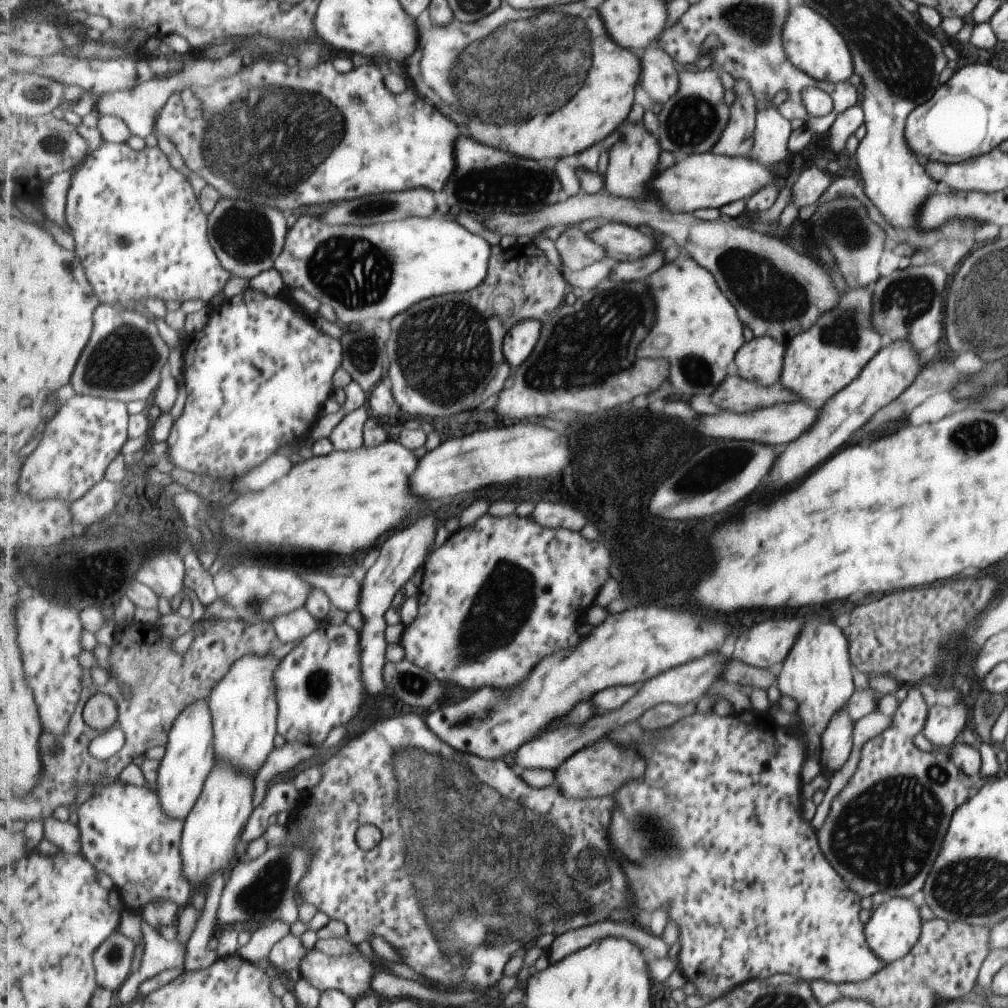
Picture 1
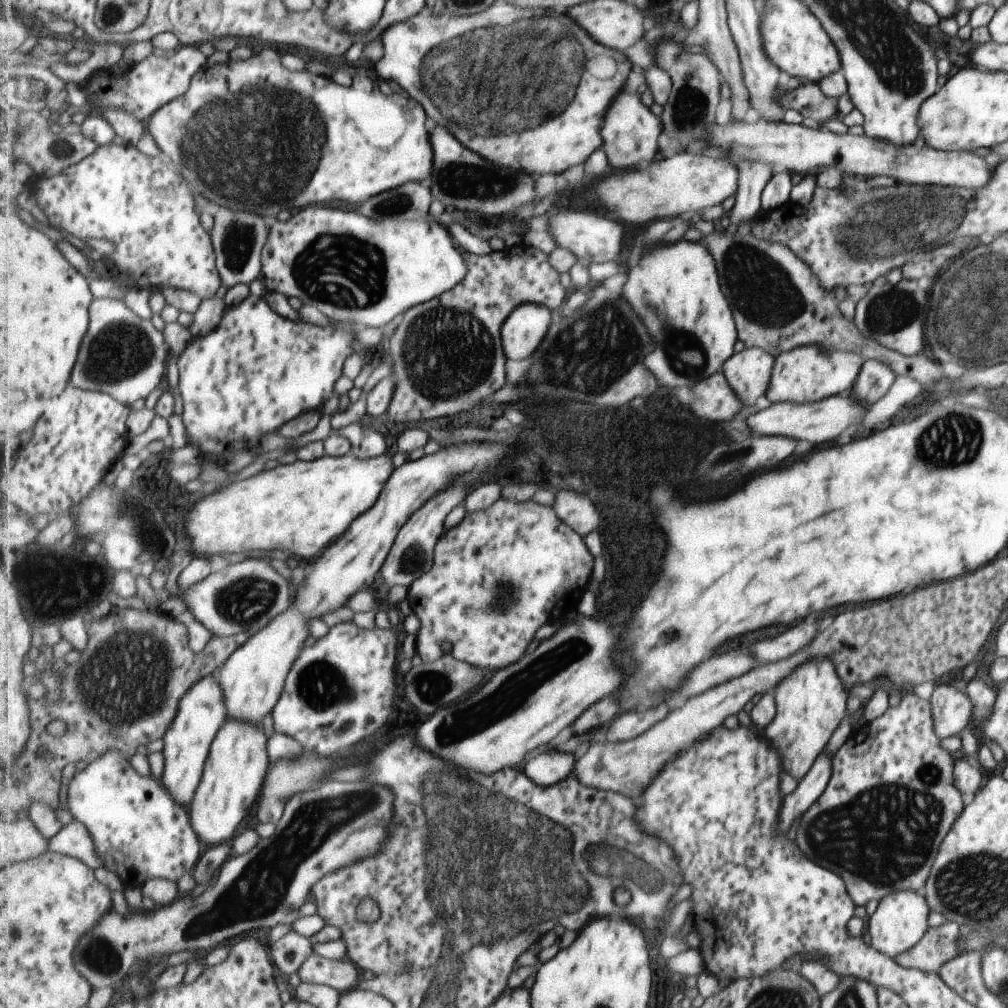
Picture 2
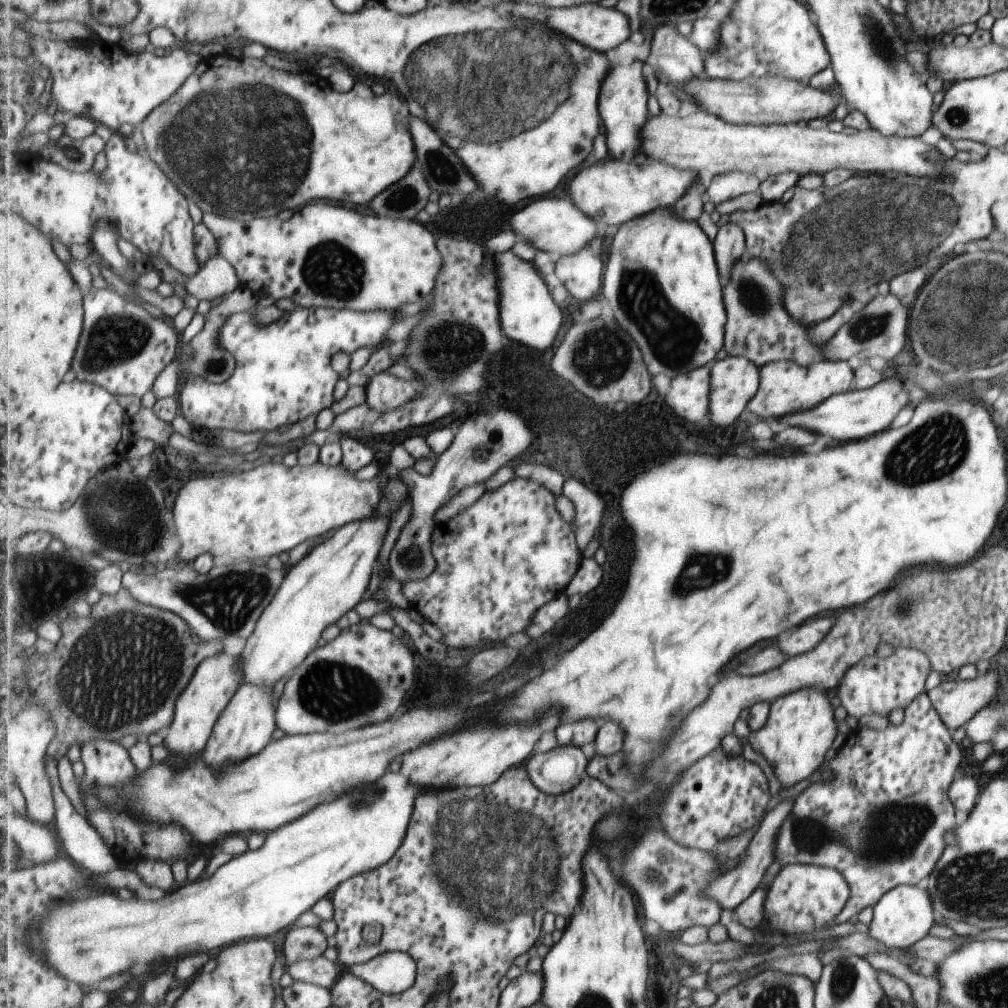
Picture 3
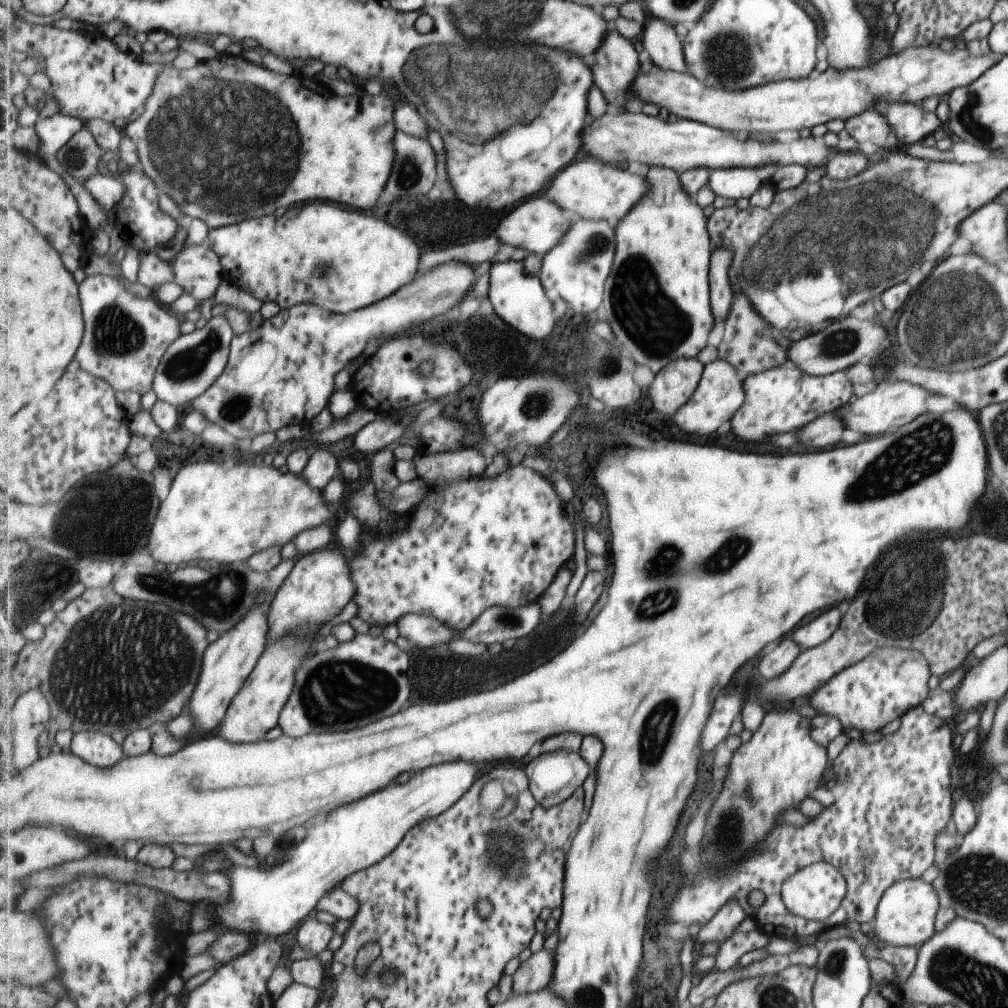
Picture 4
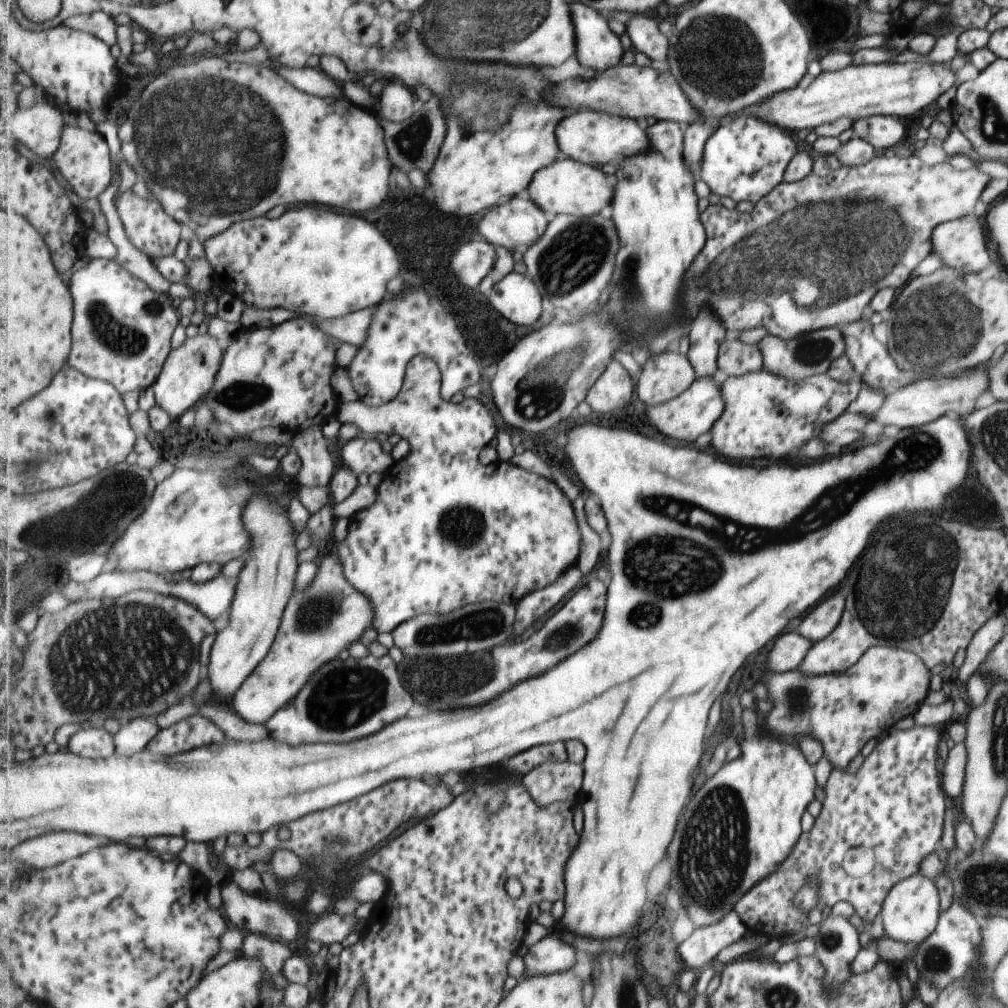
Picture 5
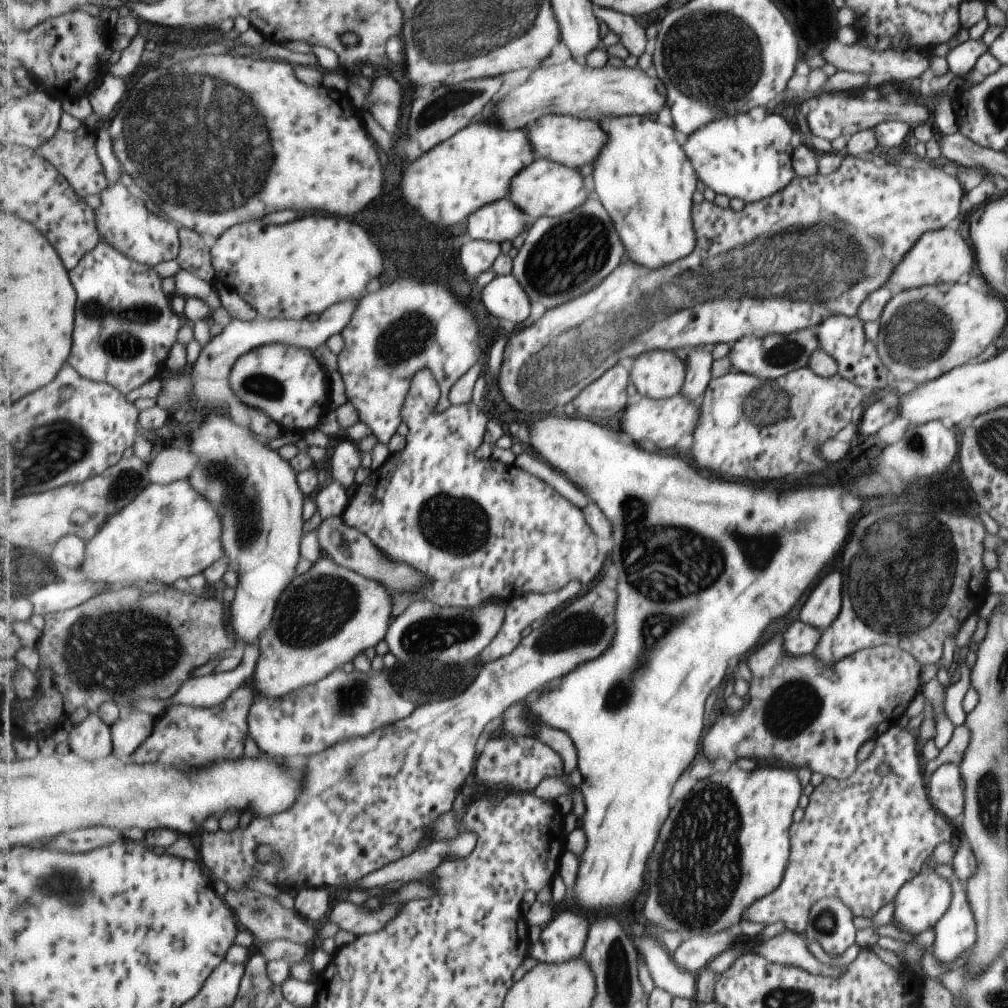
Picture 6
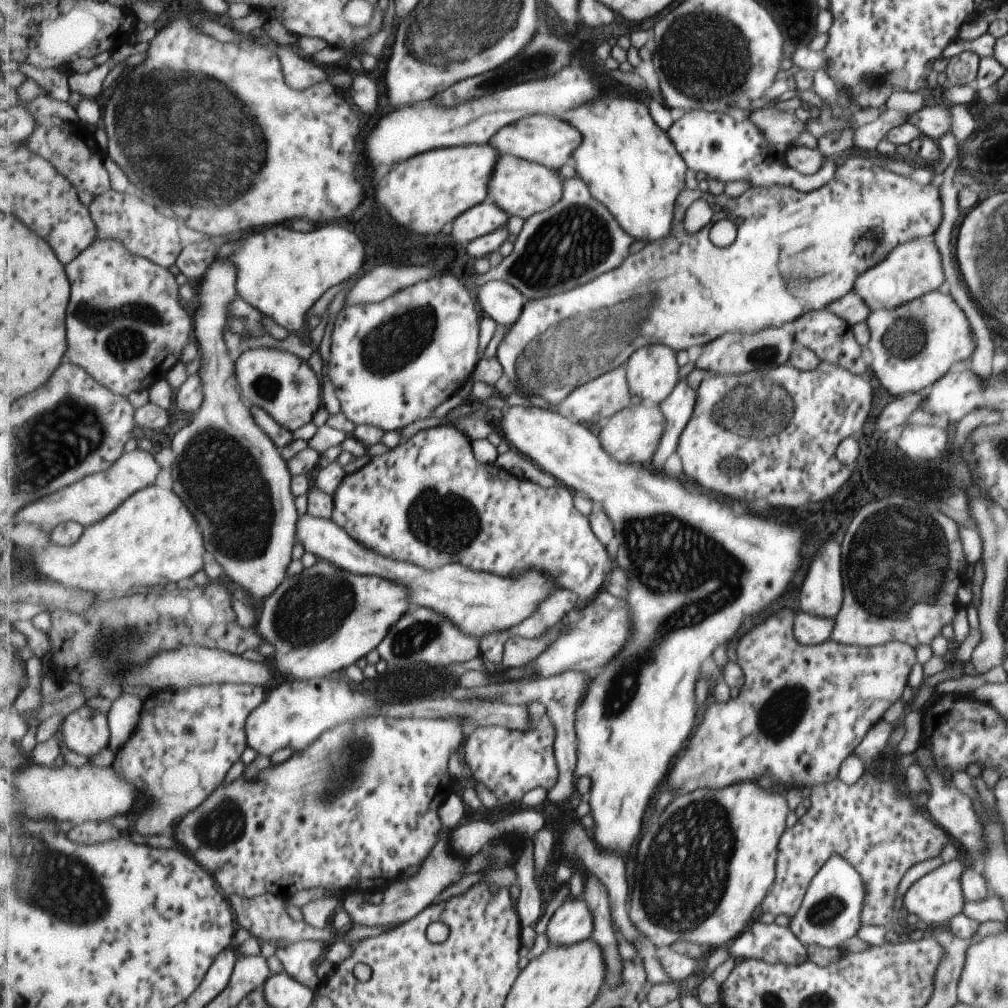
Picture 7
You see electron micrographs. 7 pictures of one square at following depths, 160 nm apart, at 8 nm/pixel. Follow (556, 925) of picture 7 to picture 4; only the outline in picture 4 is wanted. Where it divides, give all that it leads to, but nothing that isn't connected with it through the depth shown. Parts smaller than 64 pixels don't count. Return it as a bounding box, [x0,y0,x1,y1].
[512,948,555,994]

